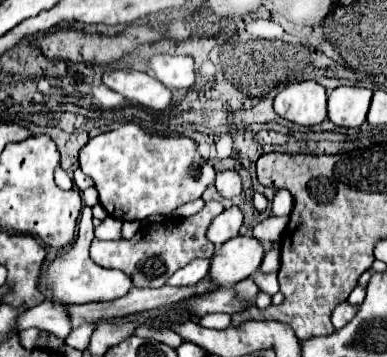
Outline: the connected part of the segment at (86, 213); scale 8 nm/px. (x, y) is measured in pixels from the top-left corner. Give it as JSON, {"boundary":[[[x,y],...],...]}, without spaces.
{"boundary":[[[84,206],[80,224],[78,224],[78,238],[68,250],[62,250],[50,264],[48,264],[48,290],[52,298],[48,298],[54,304],[88,304],[88,302],[102,302],[102,300],[114,300],[124,296],[132,288],[132,280],[118,270],[102,268],[90,260],[90,244],[94,240],[94,226],[92,226],[92,210]]]}

